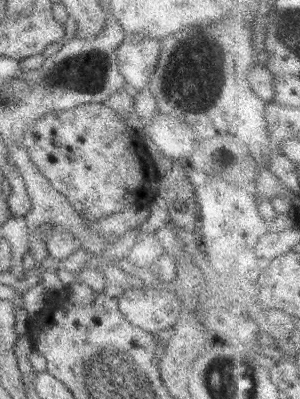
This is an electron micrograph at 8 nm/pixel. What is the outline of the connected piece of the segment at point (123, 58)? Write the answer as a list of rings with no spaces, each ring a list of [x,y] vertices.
[[[125,38],[116,48],[118,73],[136,91],[148,89],[148,80],[154,74],[160,58],[159,42],[144,38],[135,42]]]

